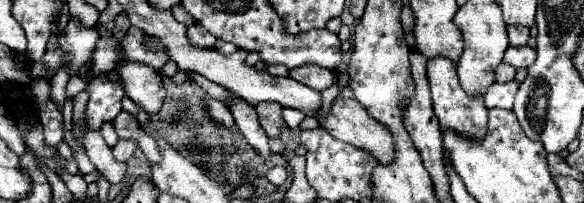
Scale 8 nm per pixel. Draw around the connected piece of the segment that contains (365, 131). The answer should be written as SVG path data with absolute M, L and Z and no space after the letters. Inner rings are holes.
M336 98L324 118L324 128L342 142L370 152L380 164L394 162L394 138L384 124L368 116L354 98Z

